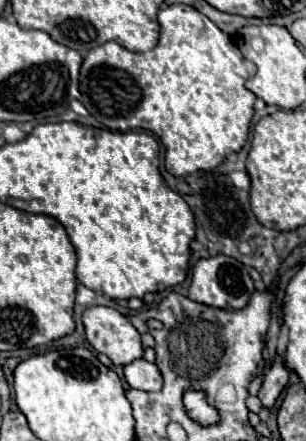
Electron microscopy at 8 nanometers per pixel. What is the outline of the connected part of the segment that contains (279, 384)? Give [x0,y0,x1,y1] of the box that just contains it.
[259,363,289,407]

